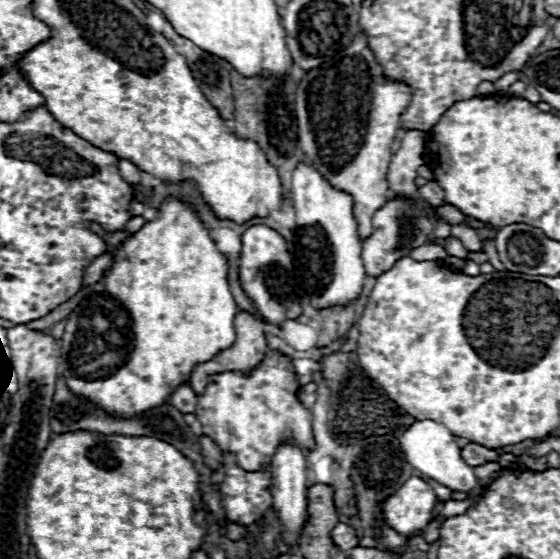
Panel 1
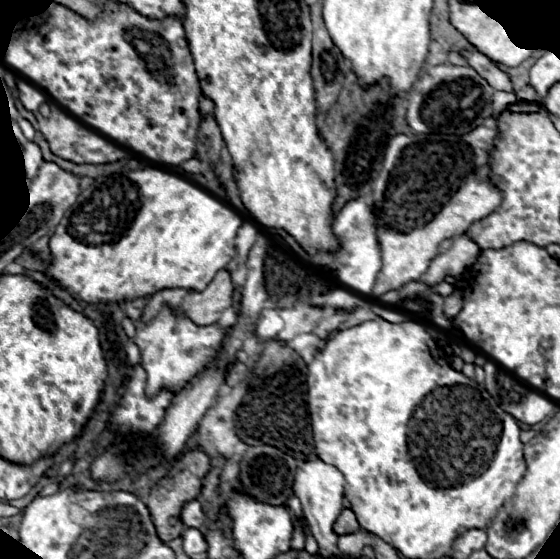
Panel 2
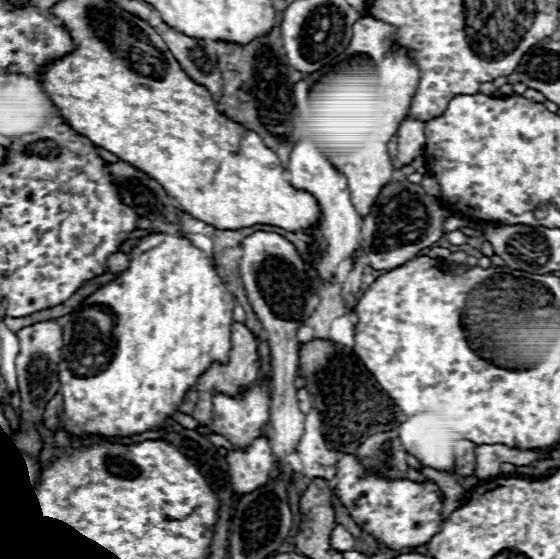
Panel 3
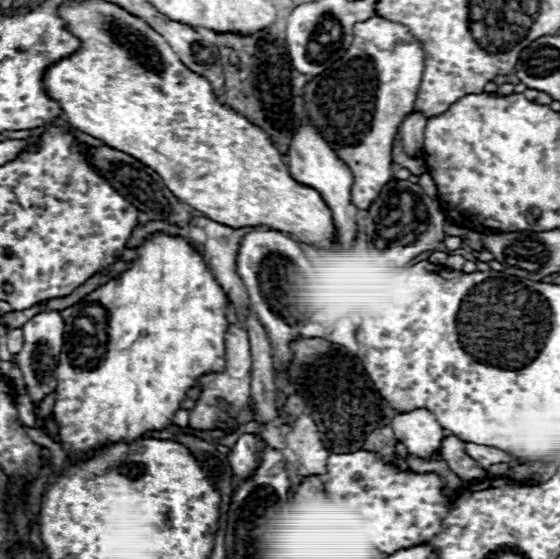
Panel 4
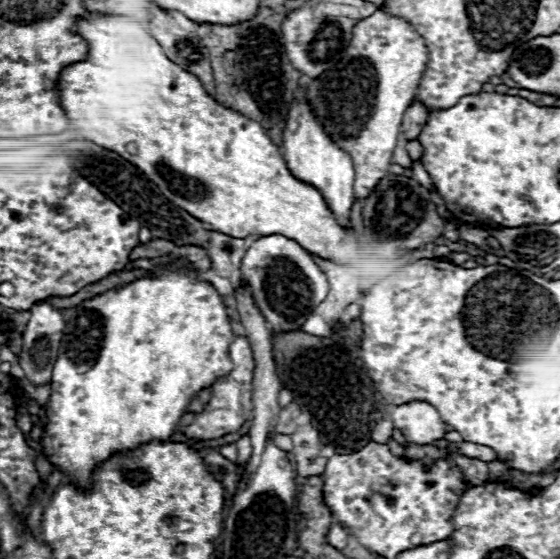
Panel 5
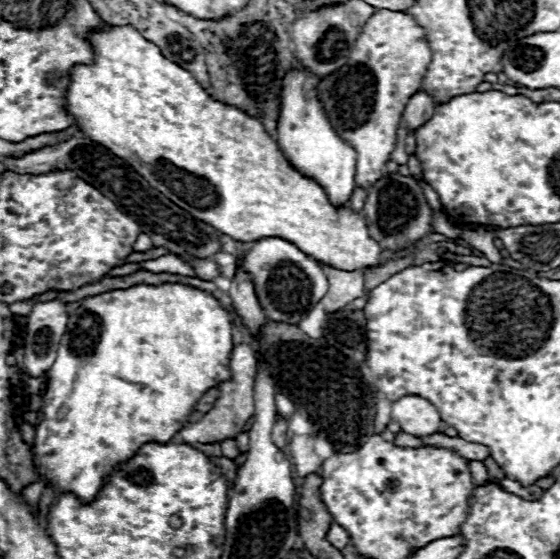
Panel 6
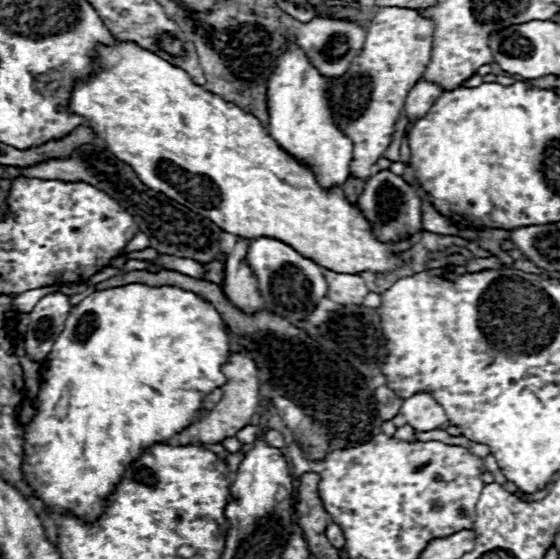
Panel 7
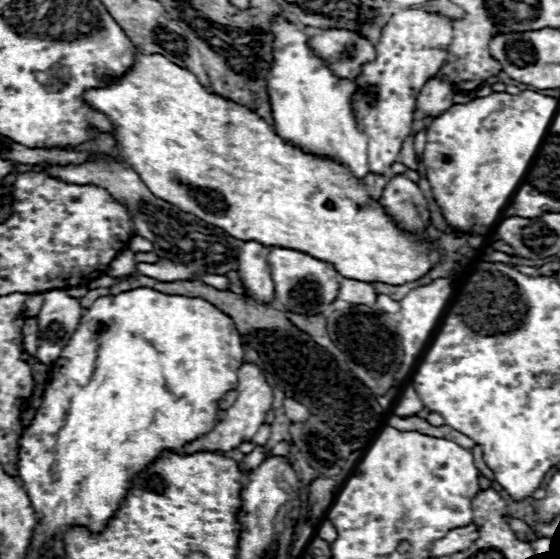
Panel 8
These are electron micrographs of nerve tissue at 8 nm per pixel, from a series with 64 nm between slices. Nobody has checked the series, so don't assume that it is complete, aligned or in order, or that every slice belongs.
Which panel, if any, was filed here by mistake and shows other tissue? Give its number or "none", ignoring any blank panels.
none

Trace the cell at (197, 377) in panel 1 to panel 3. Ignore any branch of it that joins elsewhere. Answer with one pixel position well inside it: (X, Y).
(243, 370)

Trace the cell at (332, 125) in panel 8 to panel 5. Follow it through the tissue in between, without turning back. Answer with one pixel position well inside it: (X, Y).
(311, 157)

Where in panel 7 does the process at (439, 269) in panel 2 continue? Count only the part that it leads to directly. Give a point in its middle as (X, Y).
(420, 99)

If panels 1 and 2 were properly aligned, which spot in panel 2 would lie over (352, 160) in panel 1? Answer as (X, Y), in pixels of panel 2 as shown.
(402, 235)

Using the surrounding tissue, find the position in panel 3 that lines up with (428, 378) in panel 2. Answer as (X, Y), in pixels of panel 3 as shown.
(456, 293)

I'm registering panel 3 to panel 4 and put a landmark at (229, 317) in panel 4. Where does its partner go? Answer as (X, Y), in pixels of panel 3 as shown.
(233, 320)

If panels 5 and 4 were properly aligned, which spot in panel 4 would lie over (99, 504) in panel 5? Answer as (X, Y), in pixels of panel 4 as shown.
(101, 501)

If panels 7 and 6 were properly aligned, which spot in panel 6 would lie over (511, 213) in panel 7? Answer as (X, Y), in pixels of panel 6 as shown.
(508, 214)

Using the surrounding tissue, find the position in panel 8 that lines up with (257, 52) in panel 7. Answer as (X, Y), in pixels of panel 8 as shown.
(265, 55)

